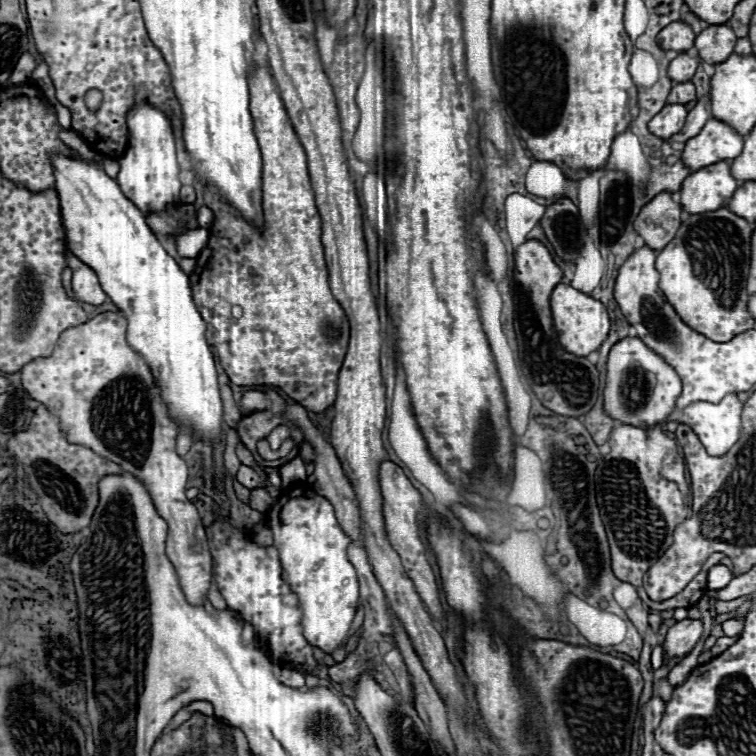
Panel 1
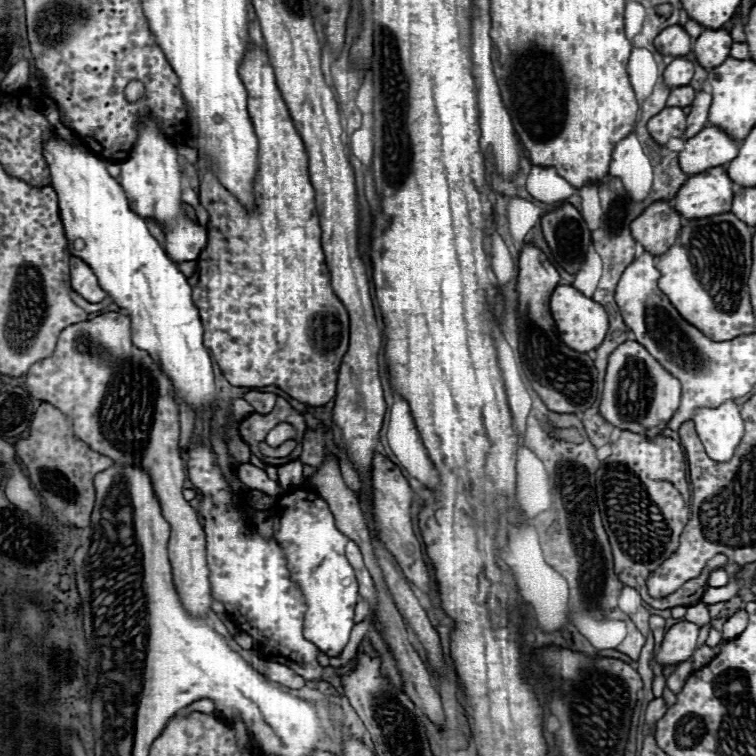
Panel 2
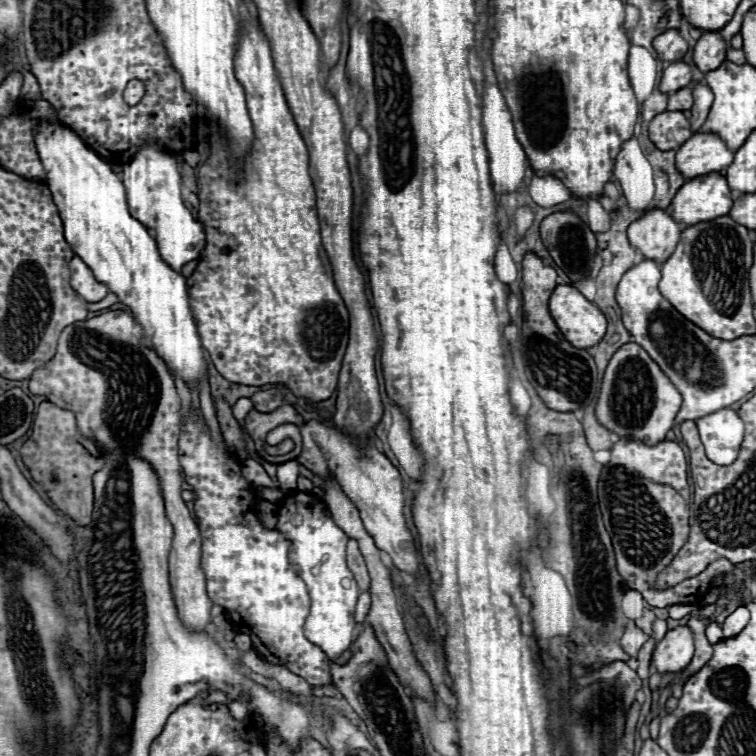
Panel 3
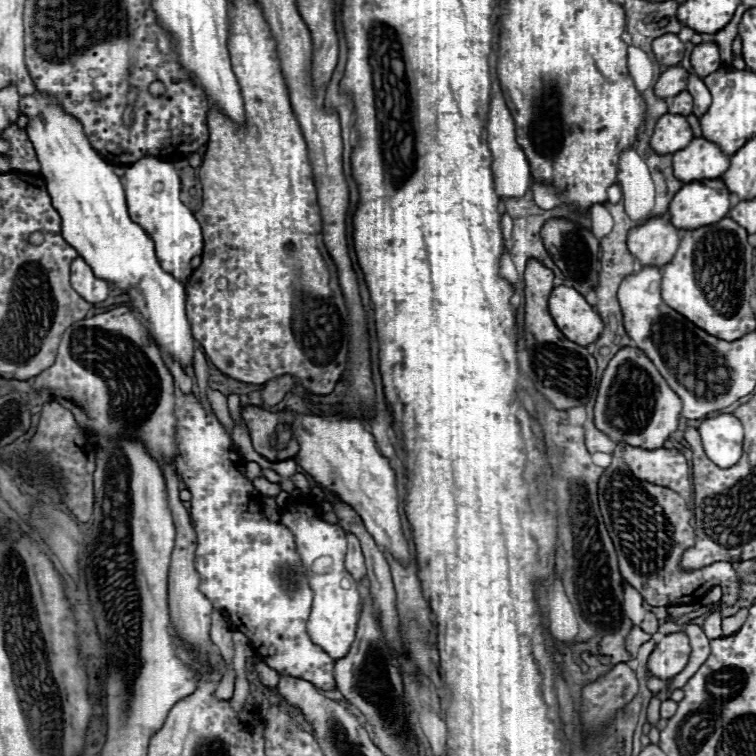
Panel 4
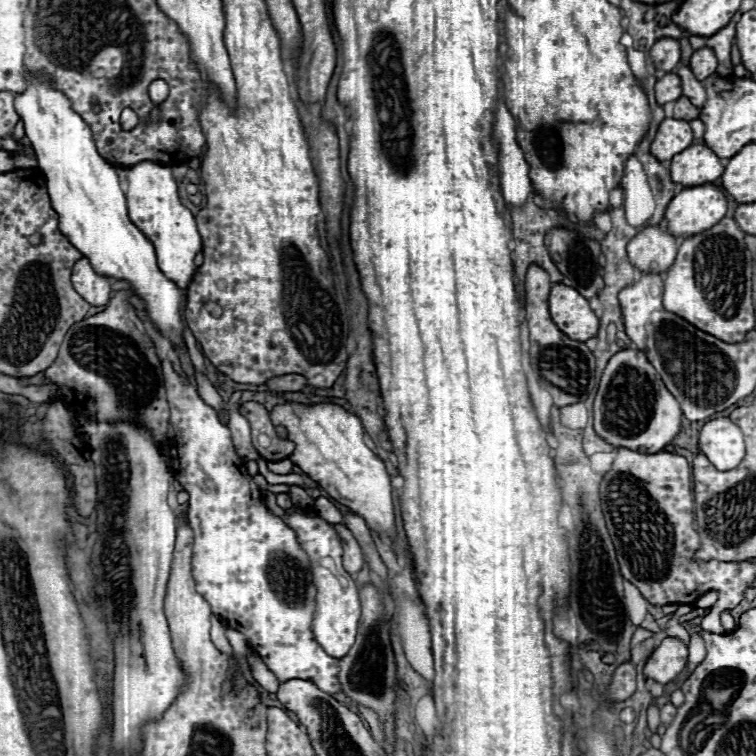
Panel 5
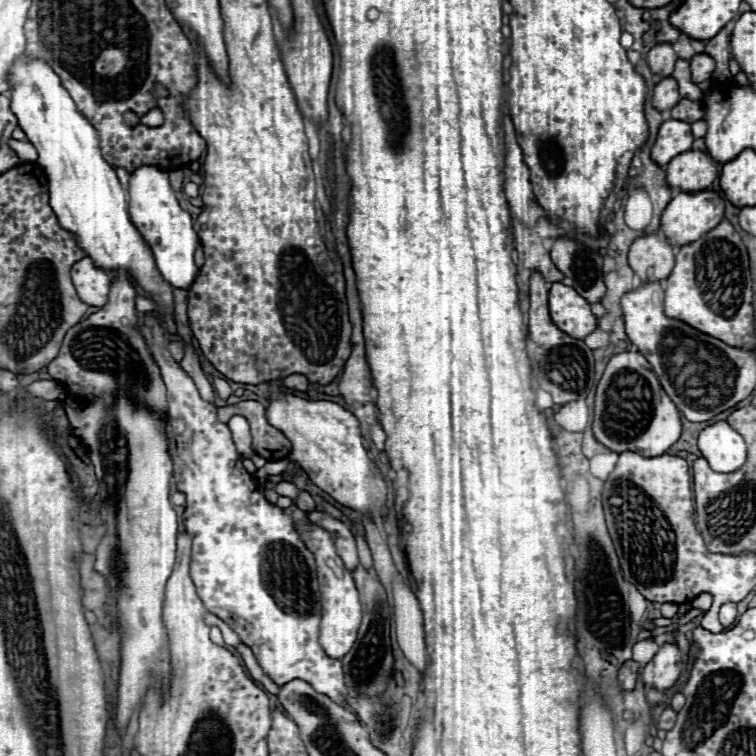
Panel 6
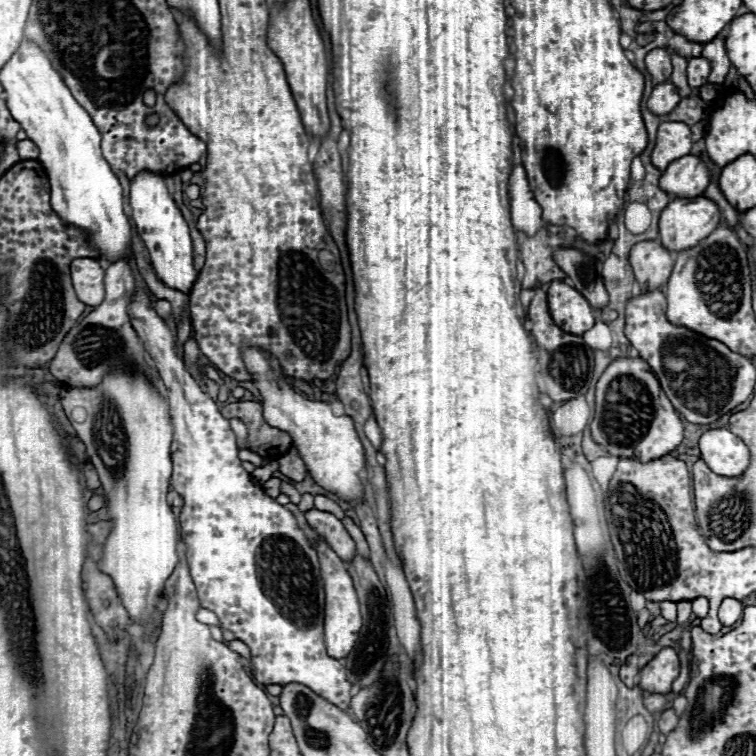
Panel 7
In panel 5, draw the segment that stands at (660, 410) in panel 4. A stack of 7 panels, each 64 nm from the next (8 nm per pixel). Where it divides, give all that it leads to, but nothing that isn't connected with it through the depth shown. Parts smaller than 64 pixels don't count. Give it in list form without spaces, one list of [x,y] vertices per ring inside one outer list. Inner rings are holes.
[[[620,350],[602,374],[594,400],[594,430],[616,448],[630,448],[646,454],[664,450],[680,432],[682,410],[668,392],[646,354],[640,350]]]

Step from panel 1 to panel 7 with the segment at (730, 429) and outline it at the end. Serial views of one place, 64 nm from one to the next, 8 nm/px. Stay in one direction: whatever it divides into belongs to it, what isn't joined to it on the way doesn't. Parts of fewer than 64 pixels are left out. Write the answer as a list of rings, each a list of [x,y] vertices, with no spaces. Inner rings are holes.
[[[728,428],[706,430],[700,436],[702,460],[708,468],[720,476],[740,476],[750,464],[750,452],[746,444]]]

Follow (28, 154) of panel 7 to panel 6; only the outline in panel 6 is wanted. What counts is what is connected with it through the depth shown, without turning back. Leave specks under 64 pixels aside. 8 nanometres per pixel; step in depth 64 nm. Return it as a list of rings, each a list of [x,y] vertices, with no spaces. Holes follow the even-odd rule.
[[[10,140],[8,142],[10,148],[18,154],[18,158],[22,160],[36,160],[38,154],[36,154],[36,148],[30,144],[30,142],[20,142],[20,140]]]

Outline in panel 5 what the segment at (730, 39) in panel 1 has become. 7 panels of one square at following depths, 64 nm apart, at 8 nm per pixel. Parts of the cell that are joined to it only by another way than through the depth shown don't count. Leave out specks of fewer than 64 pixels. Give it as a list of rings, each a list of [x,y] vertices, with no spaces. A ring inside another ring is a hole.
[[[704,46],[704,48],[694,50],[694,54],[690,58],[690,68],[698,80],[704,80],[710,74],[714,74],[716,66],[718,66],[718,60],[716,60],[716,54],[712,52],[712,48]]]

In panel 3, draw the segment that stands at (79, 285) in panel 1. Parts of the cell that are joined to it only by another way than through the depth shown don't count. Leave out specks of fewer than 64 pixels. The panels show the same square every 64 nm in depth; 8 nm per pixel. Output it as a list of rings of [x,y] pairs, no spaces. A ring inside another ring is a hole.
[[[74,256],[70,262],[70,272],[72,272],[72,288],[86,300],[86,302],[98,302],[108,294],[108,288],[104,284],[100,284],[92,270],[78,258]]]

